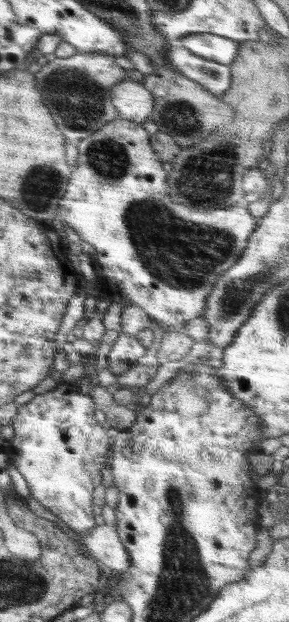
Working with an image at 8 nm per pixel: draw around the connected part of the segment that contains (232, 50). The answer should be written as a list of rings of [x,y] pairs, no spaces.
[[[208,33],[186,35],[182,47],[198,57],[230,65],[238,55],[239,43]]]

